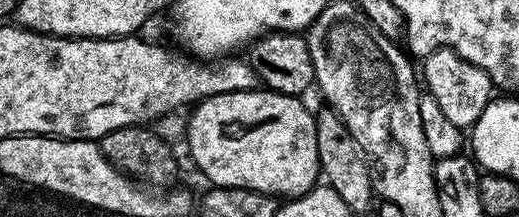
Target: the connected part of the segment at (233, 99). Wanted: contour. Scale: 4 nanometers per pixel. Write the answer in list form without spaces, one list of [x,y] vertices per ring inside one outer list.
[[[255,88],[244,92],[232,92],[231,94],[221,94],[206,98],[193,107],[190,114],[190,123],[186,126],[186,146],[190,149],[190,158],[198,165],[198,170],[210,181],[209,185],[214,188],[233,188],[236,190],[255,190],[261,194],[279,196],[283,194],[283,199],[293,200],[299,198],[301,194],[307,194],[313,190],[320,182],[320,167],[318,164],[318,149],[316,148],[316,132],[318,123],[315,115],[310,115],[308,107],[302,103],[303,99],[289,94],[276,94],[265,88]]]

